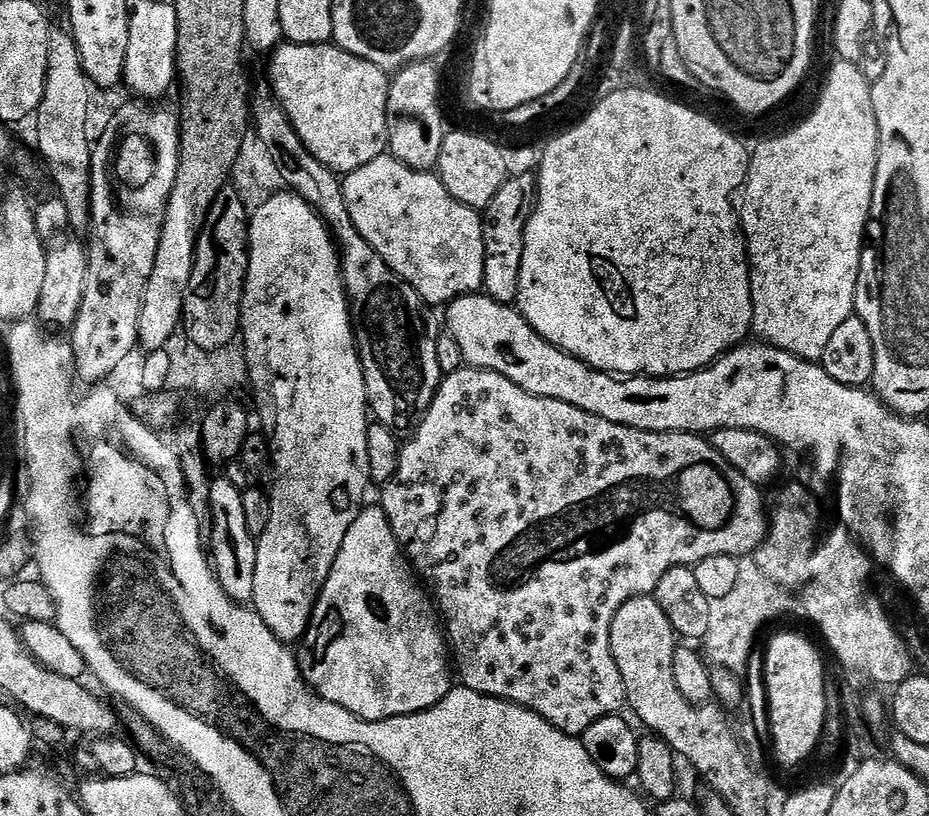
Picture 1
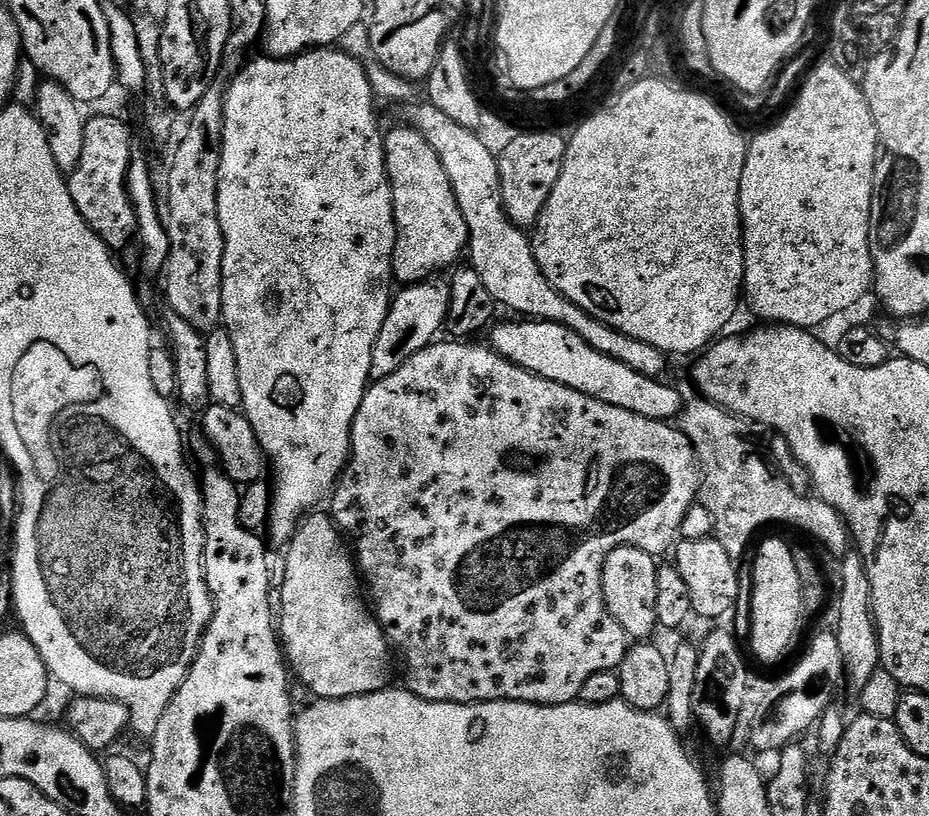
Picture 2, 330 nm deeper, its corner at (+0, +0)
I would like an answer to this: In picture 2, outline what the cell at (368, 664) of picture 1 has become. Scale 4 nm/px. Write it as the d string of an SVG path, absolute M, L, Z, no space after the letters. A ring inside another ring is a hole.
M320 514L309 515L301 523L291 544L287 545L284 581L278 584L278 635L286 645L287 663L295 679L297 676L313 692L313 697L322 700L341 700L378 692L389 683L388 637L380 629L373 609L362 595L358 565L336 521L328 514L316 515Z

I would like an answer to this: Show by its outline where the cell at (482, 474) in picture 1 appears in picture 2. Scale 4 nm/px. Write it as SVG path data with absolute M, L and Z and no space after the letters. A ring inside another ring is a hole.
M433 342L424 348L410 362L406 362L390 378L382 378L375 381L369 387L368 393L362 398L362 406L358 406L358 414L352 423L352 455L348 458L348 467L344 470L344 475L340 477L339 487L333 491L330 497L330 515L336 521L337 528L354 545L354 559L358 565L359 575L366 585L367 595L370 597L371 607L374 609L376 621L380 624L380 629L388 637L389 645L393 649L400 651L400 656L405 660L405 674L403 683L409 692L418 698L429 700L430 702L442 702L443 704L485 704L487 700L513 700L514 702L526 702L527 704L571 704L579 701L582 686L594 674L603 672L616 672L619 669L622 658L626 658L630 647L630 638L622 626L606 622L606 609L604 607L604 587L602 586L602 570L610 550L618 546L634 546L653 554L661 554L672 545L677 543L680 536L682 520L691 510L693 504L697 503L700 494L700 466L692 443L686 439L679 427L662 420L651 420L642 418L642 414L630 414L630 410L618 410L618 406L610 406L606 402L598 402L598 398L590 398L578 390L570 390L570 386L562 386L558 382L550 382L541 376L535 376L525 368L519 368L516 364L510 363L506 358L502 358L491 347L479 348L476 342L449 342L450 344L440 344Z

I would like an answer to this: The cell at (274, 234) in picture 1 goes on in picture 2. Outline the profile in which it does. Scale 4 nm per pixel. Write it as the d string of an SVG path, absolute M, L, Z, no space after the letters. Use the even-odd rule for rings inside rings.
M336 46L304 52L291 60L277 60L267 54L261 57L261 60L252 58L247 61L236 79L227 87L225 96L225 138L221 169L218 170L218 218L221 220L225 240L221 314L223 327L230 334L234 342L234 354L238 357L238 383L242 385L244 399L242 411L248 417L250 426L254 426L254 434L258 434L258 442L264 448L271 468L270 476L274 481L271 485L272 509L266 525L267 539L273 545L287 546L291 544L296 529L305 517L319 509L316 507L323 500L325 503L331 497L348 467L348 458L352 455L352 423L358 414L358 406L362 406L362 398L370 387L374 342L378 342L378 330L382 330L382 322L386 322L388 307L392 305L394 295L391 284L394 284L392 255L396 241L396 219L392 182L388 177L384 153L385 133L380 132L380 120L376 117L378 101L364 67Z

